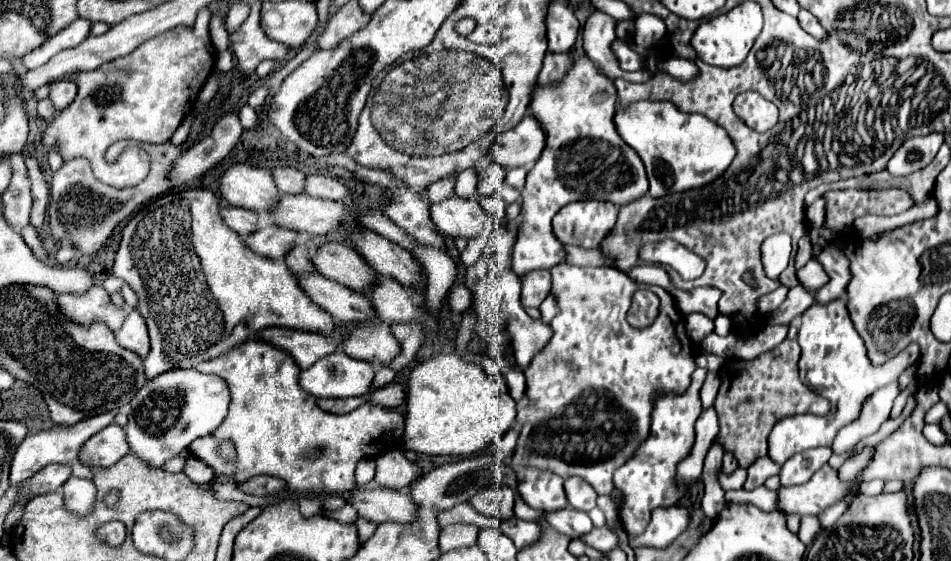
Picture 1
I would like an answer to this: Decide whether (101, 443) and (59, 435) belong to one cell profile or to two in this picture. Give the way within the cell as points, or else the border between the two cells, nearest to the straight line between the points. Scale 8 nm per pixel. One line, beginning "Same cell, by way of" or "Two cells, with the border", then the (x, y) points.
Two cells, with the border (78, 459), (78, 452), (83, 447), (84, 442), (93, 435), (96, 435), (96, 432), (100, 432), (102, 428), (107, 428), (109, 425)

